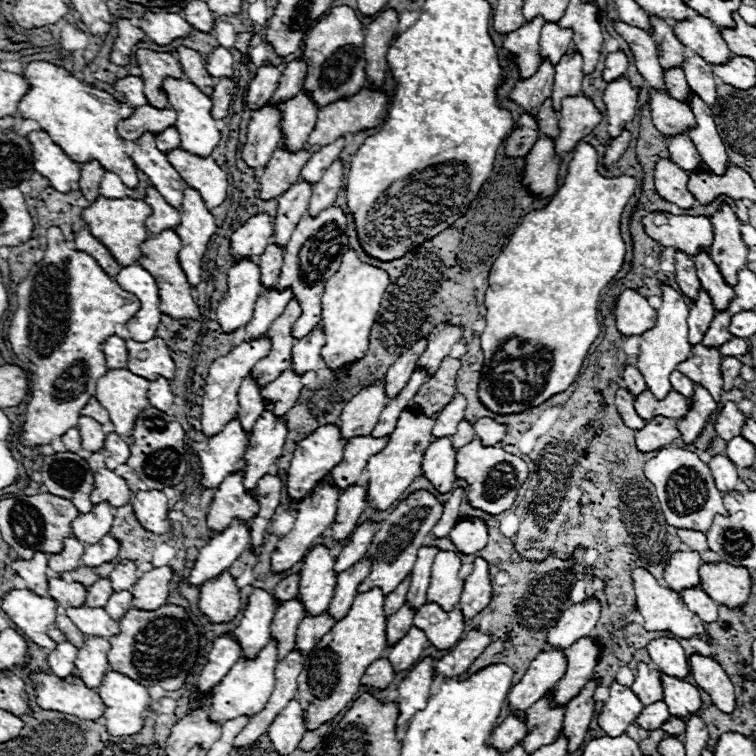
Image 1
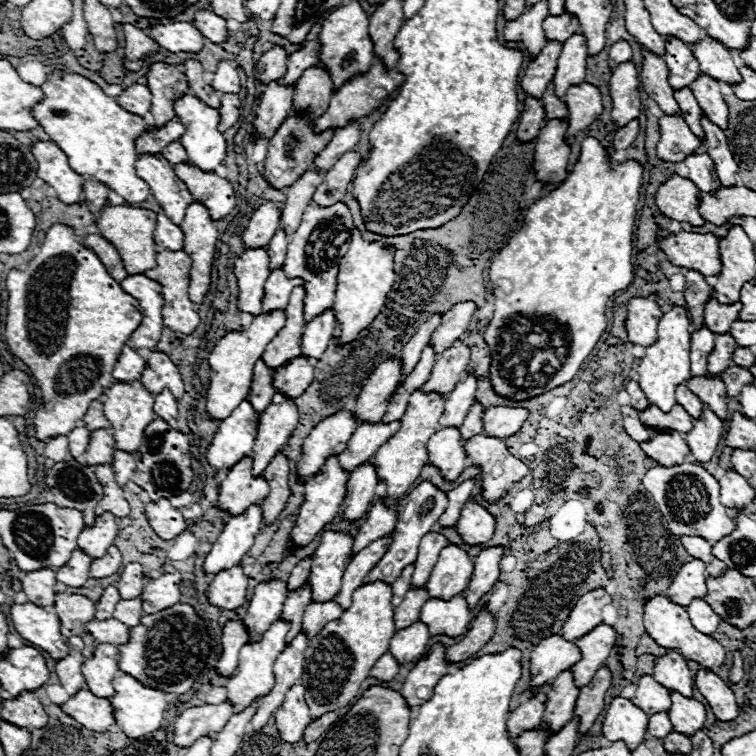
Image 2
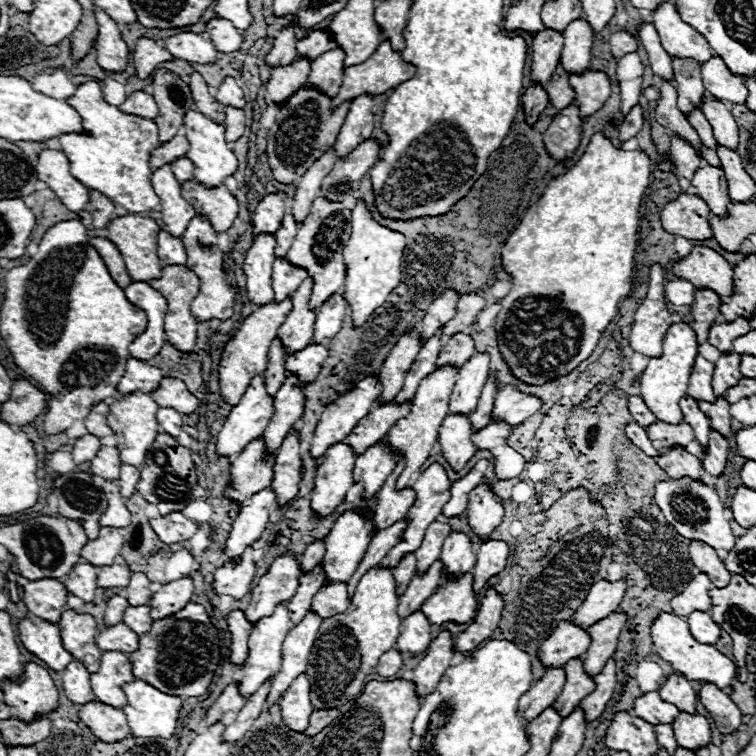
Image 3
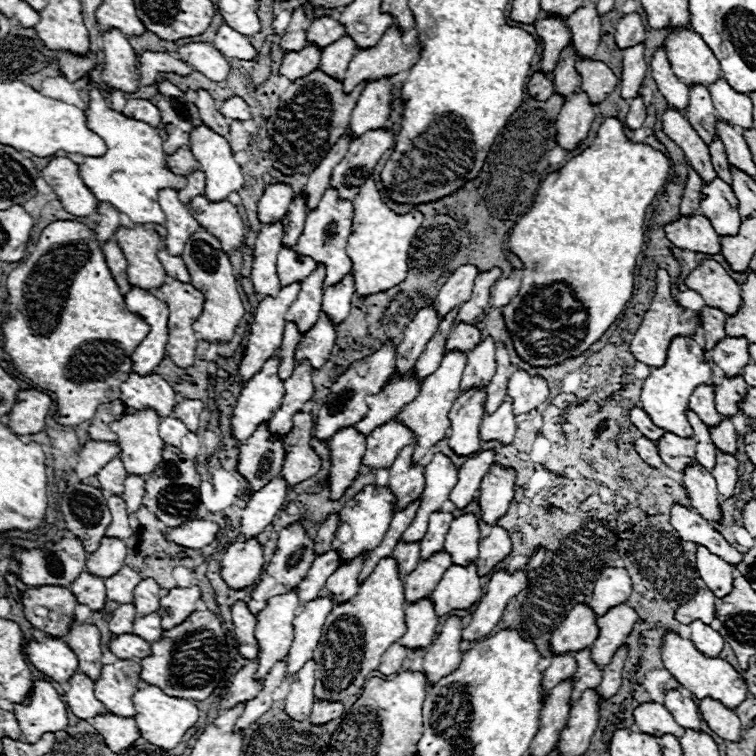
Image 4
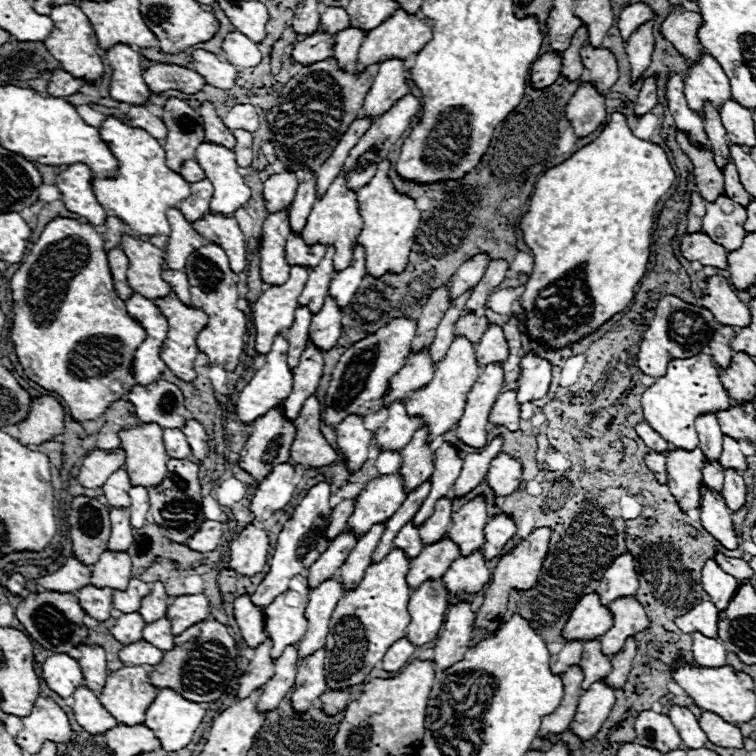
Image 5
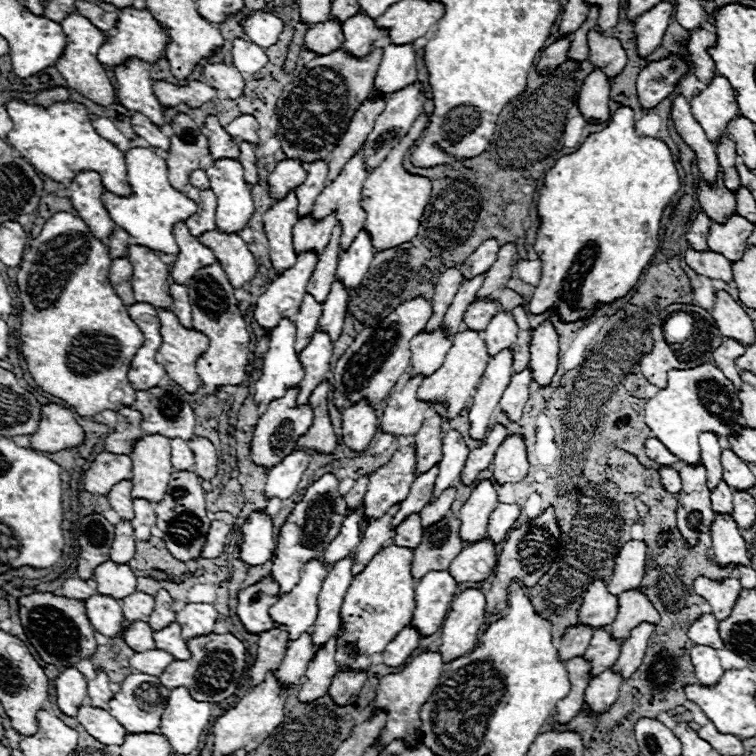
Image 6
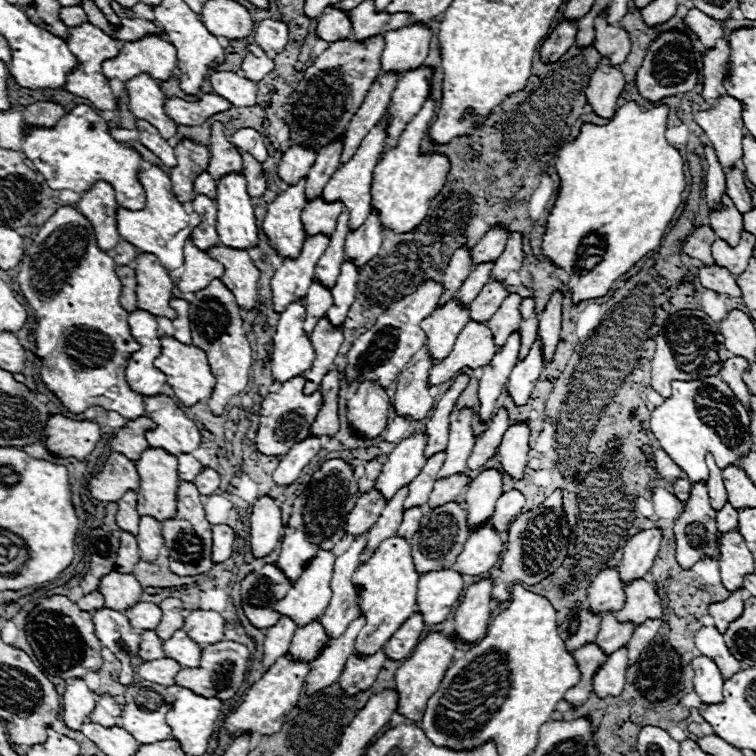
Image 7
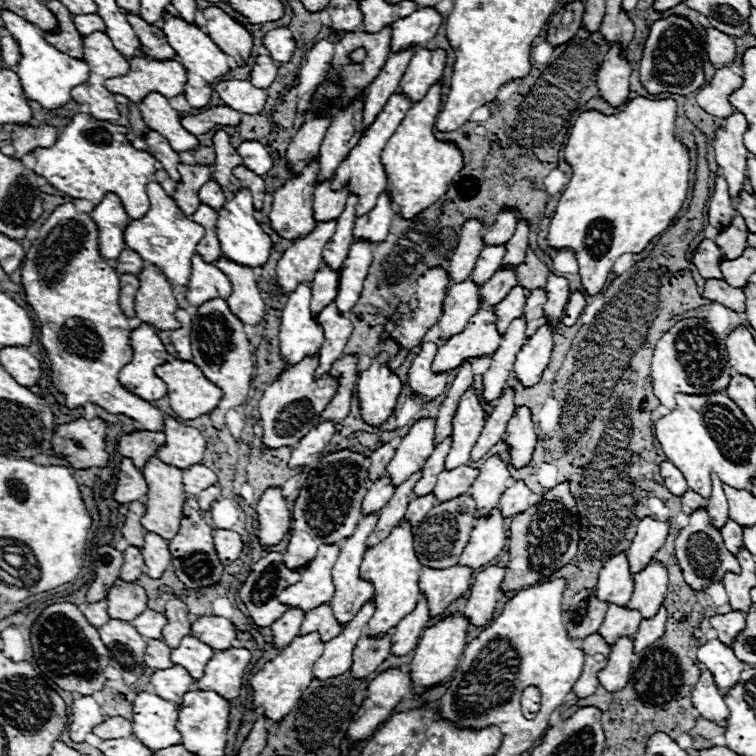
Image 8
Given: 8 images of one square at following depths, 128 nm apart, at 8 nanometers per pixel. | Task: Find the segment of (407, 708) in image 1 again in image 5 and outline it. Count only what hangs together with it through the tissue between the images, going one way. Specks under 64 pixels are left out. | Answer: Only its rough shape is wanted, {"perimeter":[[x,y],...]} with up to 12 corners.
{"perimeter":[[460,602],[446,612],[434,644],[434,670],[460,662],[470,648],[474,612]]}

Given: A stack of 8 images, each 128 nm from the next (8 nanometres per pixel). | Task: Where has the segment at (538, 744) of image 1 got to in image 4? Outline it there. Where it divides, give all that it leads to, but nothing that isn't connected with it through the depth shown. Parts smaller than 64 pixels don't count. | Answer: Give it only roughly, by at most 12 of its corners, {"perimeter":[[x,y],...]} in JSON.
{"perimeter":[[588,648],[574,652],[578,670],[572,704],[584,690],[596,688],[602,668],[592,662]]}

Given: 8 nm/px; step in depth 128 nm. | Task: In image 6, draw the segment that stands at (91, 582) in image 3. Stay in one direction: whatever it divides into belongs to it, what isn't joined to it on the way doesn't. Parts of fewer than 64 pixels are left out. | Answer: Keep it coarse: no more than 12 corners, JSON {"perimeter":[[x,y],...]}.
{"perimeter":[[96,592],[84,600],[92,626],[104,636],[122,632],[118,600]]}

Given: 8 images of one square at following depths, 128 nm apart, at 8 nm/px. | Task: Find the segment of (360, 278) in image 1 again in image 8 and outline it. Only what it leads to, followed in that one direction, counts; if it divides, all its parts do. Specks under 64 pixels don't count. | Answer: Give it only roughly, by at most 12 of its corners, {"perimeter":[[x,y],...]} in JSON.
{"perimeter":[[442,86],[408,110],[382,152],[406,220],[446,194],[460,150],[432,134]]}

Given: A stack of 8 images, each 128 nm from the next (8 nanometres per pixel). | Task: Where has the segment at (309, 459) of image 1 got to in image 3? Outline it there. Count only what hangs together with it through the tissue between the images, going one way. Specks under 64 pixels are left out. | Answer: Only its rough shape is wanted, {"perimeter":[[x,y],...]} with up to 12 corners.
{"perimeter":[[376,376],[326,406],[310,456],[344,442],[380,394]]}

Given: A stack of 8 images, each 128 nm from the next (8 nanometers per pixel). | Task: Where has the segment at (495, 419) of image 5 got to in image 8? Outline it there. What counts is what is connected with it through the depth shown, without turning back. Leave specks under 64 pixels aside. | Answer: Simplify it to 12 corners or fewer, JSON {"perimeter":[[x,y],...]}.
{"perimeter":[[540,326],[514,362],[522,386],[540,382],[552,352],[552,328]]}

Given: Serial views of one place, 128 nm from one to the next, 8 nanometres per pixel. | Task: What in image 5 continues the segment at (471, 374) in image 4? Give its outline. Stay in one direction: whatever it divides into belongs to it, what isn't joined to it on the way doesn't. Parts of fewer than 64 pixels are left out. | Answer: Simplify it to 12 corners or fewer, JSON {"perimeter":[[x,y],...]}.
{"perimeter":[[492,324],[476,344],[476,362],[504,362],[502,328]]}

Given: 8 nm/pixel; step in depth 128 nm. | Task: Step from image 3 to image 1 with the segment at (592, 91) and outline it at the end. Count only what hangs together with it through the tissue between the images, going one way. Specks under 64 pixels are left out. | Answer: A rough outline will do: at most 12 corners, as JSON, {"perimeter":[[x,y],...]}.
{"perimeter":[[584,96],[562,100],[558,156],[574,150],[602,120]]}

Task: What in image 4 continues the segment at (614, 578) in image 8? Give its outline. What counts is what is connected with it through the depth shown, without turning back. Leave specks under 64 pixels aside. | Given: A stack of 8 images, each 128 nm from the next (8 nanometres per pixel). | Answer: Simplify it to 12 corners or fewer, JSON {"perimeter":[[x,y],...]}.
{"perimeter":[[576,604],[550,638],[552,654],[590,648],[596,614]]}

